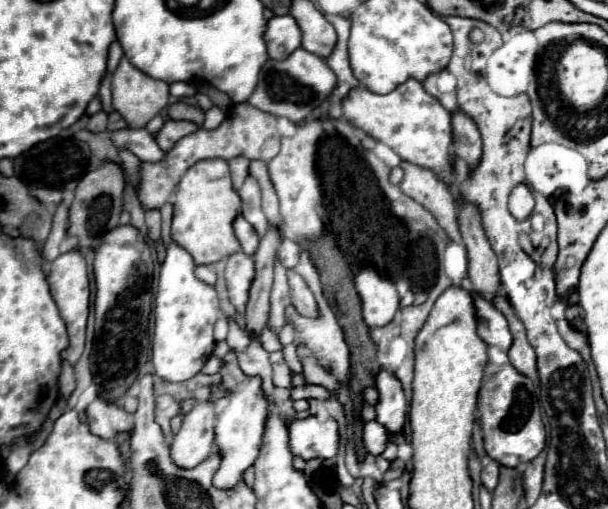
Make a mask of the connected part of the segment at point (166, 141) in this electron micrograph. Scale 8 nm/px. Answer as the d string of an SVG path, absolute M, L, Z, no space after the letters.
M167 120L161 130L155 134L155 142L161 150L171 150L171 146L175 146L175 142L191 132L195 132L197 126L193 122L183 122L183 120Z

